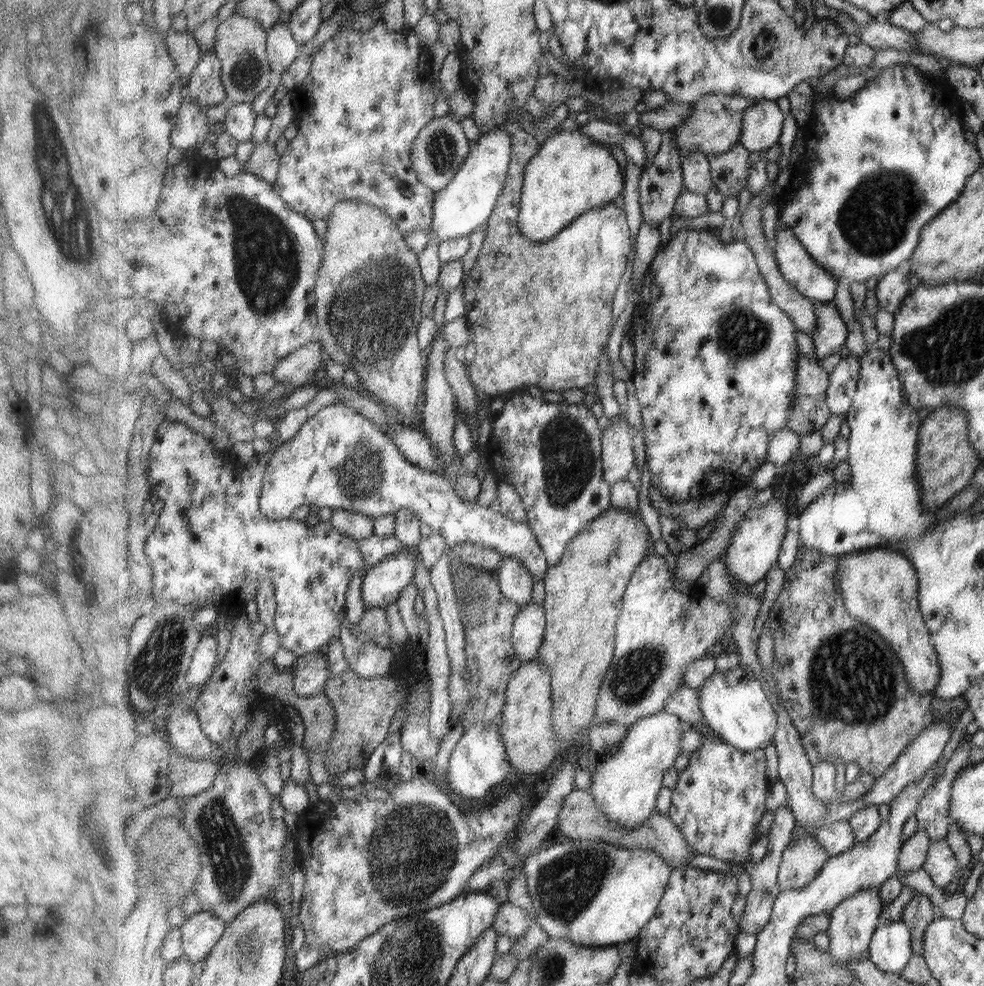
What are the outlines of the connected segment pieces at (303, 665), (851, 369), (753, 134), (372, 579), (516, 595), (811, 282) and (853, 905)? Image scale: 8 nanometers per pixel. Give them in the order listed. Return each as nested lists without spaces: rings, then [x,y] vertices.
[[[324,649],[297,658],[290,672],[294,672],[293,685],[300,697],[324,695],[327,682],[333,678],[330,662]]]
[[[849,354],[841,359],[830,374],[830,388],[827,401],[834,415],[845,415],[850,412],[859,389],[861,376],[860,357]]]
[[[761,100],[743,116],[743,132],[739,142],[751,152],[763,154],[779,145],[786,116],[776,100]]]
[[[397,552],[387,556],[379,564],[371,569],[366,569],[363,579],[362,595],[367,608],[384,608],[391,606],[397,602],[397,598],[401,597],[401,592],[405,590],[407,584],[415,582],[415,554],[411,552]]]
[[[505,557],[503,563],[495,570],[502,593],[515,601],[521,609],[525,609],[533,600],[533,584],[535,577],[527,570],[523,562],[513,557]]]
[[[777,222],[773,241],[775,255],[777,255],[777,260],[779,261],[779,268],[785,279],[790,281],[792,285],[795,285],[800,293],[807,298],[813,299],[818,304],[833,303],[835,294],[837,294],[839,278],[827,271],[827,269],[823,269],[813,259],[811,253],[803,246],[802,241],[798,239],[795,232],[791,228],[787,228],[787,226]]]
[[[869,888],[861,890],[854,896],[849,896],[843,900],[830,914],[831,925],[827,930],[830,939],[829,953],[837,957],[841,966],[849,968],[849,963],[861,957],[870,957],[870,945],[874,938],[875,932],[881,926],[881,912],[885,906],[880,888]]]

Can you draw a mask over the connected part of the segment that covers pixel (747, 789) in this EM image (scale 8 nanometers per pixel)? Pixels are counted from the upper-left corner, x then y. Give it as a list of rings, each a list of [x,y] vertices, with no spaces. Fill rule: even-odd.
[[[702,736],[701,746],[691,753],[689,766],[672,789],[672,801],[668,811],[671,820],[679,826],[685,840],[695,849],[695,854],[708,854],[727,863],[735,863],[746,869],[751,862],[751,844],[757,837],[761,816],[767,812],[765,800],[771,788],[767,778],[767,758],[763,748],[753,752],[741,750],[720,736]]]

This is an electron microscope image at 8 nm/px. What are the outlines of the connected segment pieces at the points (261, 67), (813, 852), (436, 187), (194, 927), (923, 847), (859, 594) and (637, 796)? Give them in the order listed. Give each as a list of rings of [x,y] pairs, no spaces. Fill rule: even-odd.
[[[233,12],[219,25],[213,52],[222,60],[222,81],[232,103],[252,103],[269,86],[267,31],[258,20]]]
[[[805,835],[793,839],[785,849],[780,865],[780,888],[786,892],[813,883],[830,858],[831,854],[827,852],[827,848],[823,848],[816,836]]]
[[[441,116],[441,118],[435,117],[419,133],[411,151],[411,160],[414,162],[419,180],[437,194],[449,186],[470,152],[471,144],[463,132],[461,119],[456,116],[452,119],[449,116]]]
[[[215,913],[194,914],[185,921],[181,928],[184,954],[192,963],[204,961],[219,940],[223,939],[227,926],[226,920],[217,917]]]
[[[918,829],[915,835],[905,841],[898,861],[900,870],[897,878],[902,880],[902,876],[909,872],[923,870],[931,842],[931,837],[925,829]]]
[[[877,547],[841,555],[839,583],[845,607],[891,645],[905,666],[911,689],[917,693],[935,692],[942,668],[930,629],[923,618],[919,602],[919,575],[908,556],[900,551]]]
[[[658,712],[631,724],[620,750],[599,759],[593,774],[593,784],[588,790],[595,795],[595,803],[611,819],[625,827],[643,825],[655,812],[657,796],[663,788],[663,776],[669,768],[674,768],[677,756],[681,754],[683,740],[683,720],[677,713]]]

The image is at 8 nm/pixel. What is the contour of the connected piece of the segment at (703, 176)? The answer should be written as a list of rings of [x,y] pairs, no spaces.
[[[697,149],[685,155],[682,160],[685,188],[695,194],[707,194],[713,187],[711,163],[707,153]]]

